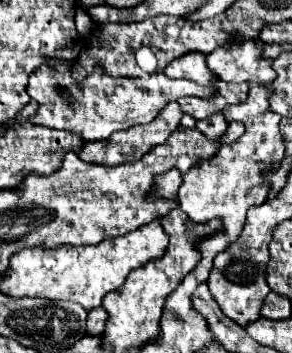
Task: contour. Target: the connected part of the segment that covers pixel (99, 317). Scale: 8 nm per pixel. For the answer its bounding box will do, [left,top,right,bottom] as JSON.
[87,307,107,335]

